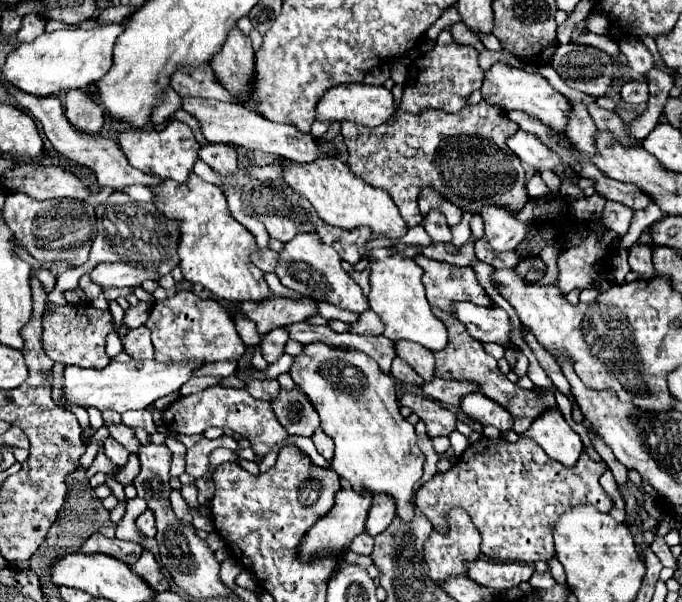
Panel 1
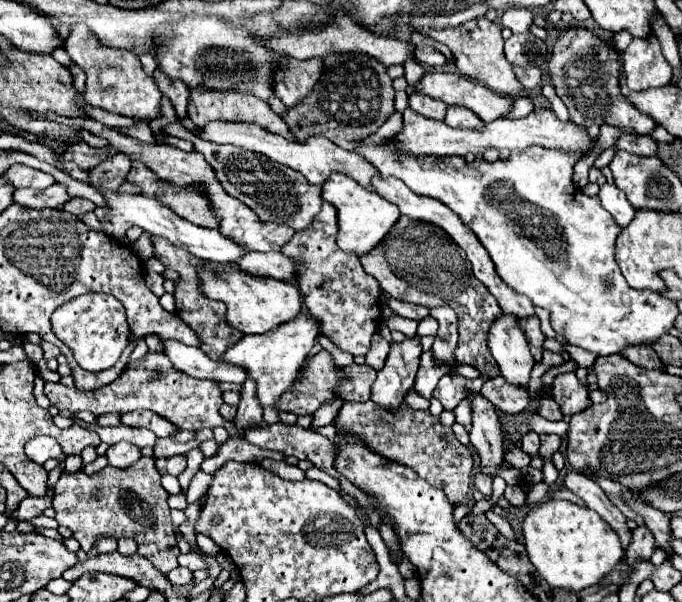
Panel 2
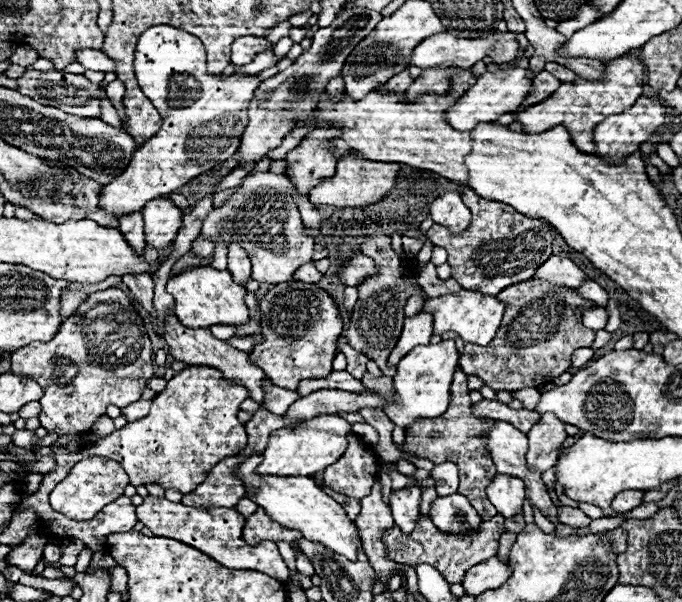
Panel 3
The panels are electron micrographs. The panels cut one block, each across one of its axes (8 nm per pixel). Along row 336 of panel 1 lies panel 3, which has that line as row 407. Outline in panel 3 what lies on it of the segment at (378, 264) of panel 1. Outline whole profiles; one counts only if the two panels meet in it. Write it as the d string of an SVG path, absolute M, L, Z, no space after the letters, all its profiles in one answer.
M452 338L442 340L438 344L412 348L412 352L408 352L398 364L398 374L394 376L394 388L398 392L400 402L386 404L388 418L396 426L408 426L416 418L436 418L444 414L450 404L450 386L456 370L458 370L458 350Z

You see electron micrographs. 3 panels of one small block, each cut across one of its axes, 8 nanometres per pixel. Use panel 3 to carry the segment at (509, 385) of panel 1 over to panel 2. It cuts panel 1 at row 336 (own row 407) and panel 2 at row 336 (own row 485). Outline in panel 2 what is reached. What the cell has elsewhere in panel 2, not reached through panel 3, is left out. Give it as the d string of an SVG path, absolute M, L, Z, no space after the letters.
M400 216L388 236L368 256L362 256L360 262L392 298L426 308L450 306L456 310L460 326L460 342L454 354L456 362L476 366L486 378L496 378L500 374L486 340L490 326L498 316L502 316L502 310L488 288L472 274L464 250L442 228Z

